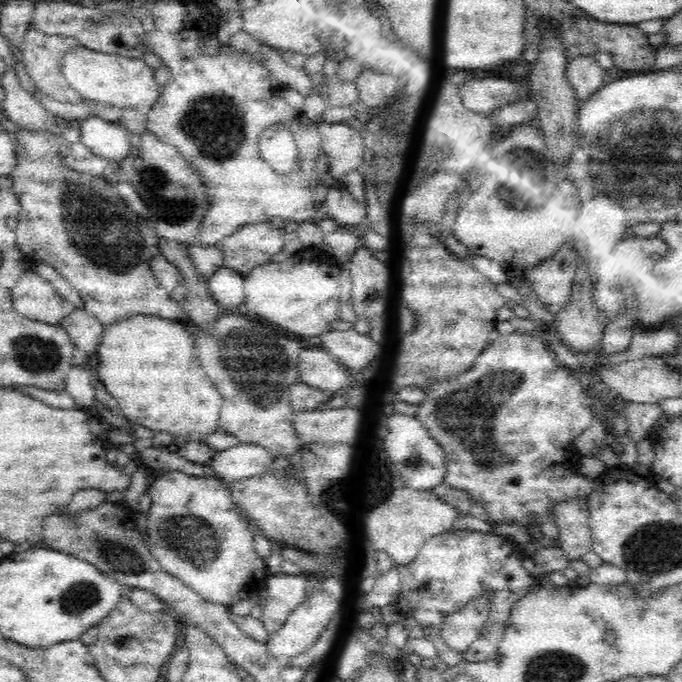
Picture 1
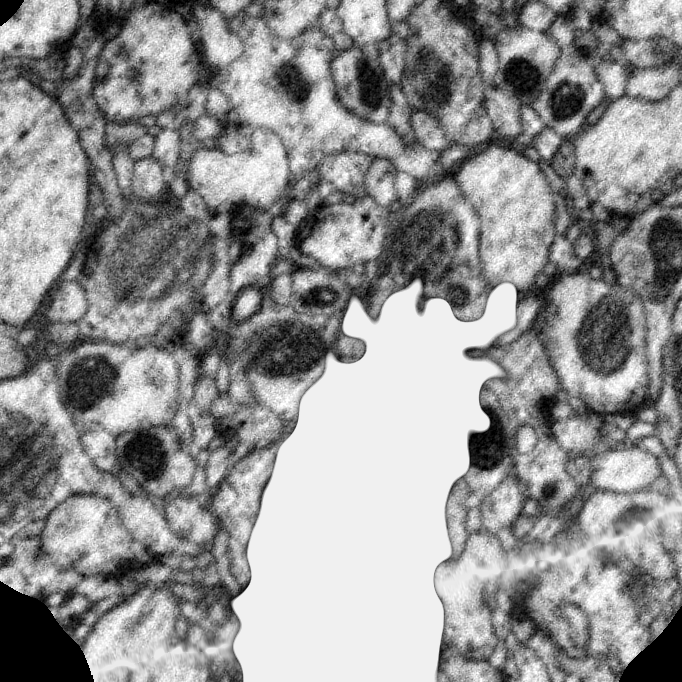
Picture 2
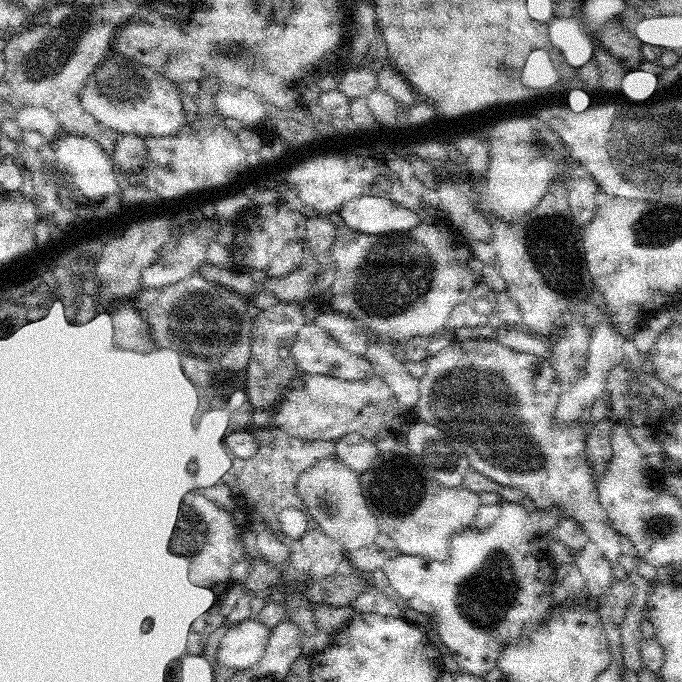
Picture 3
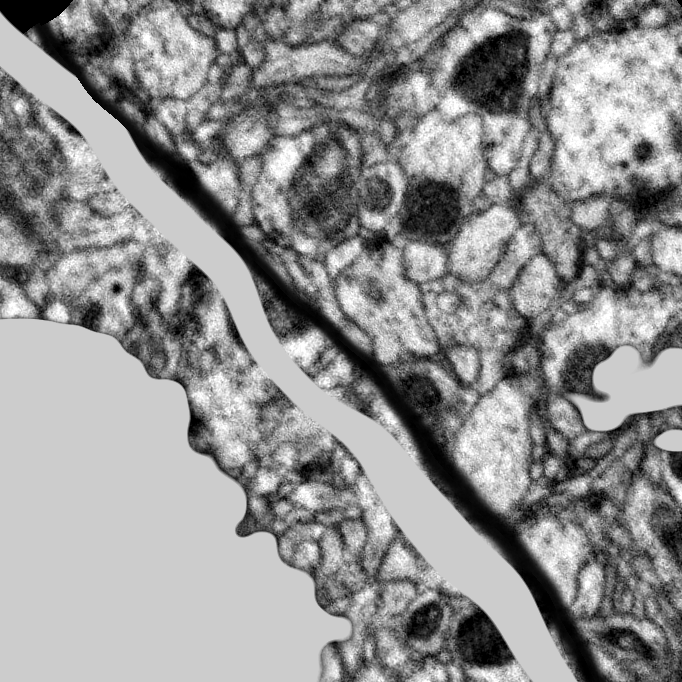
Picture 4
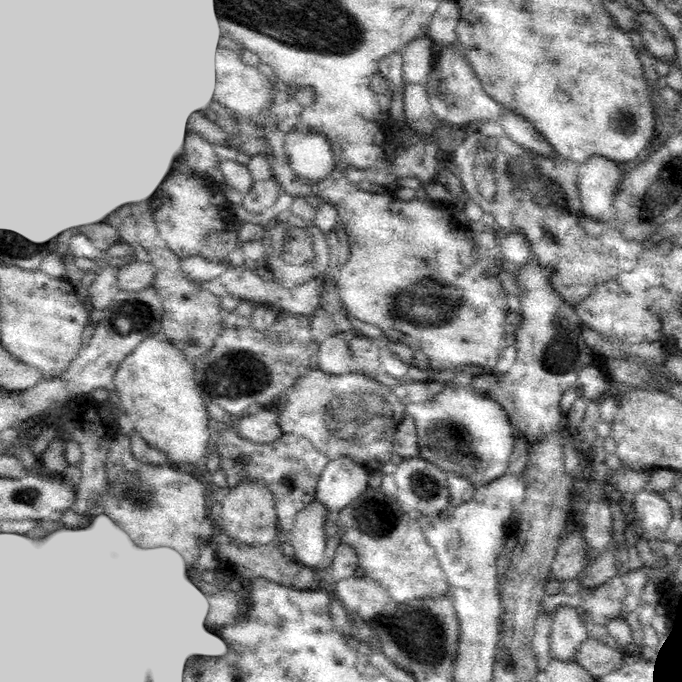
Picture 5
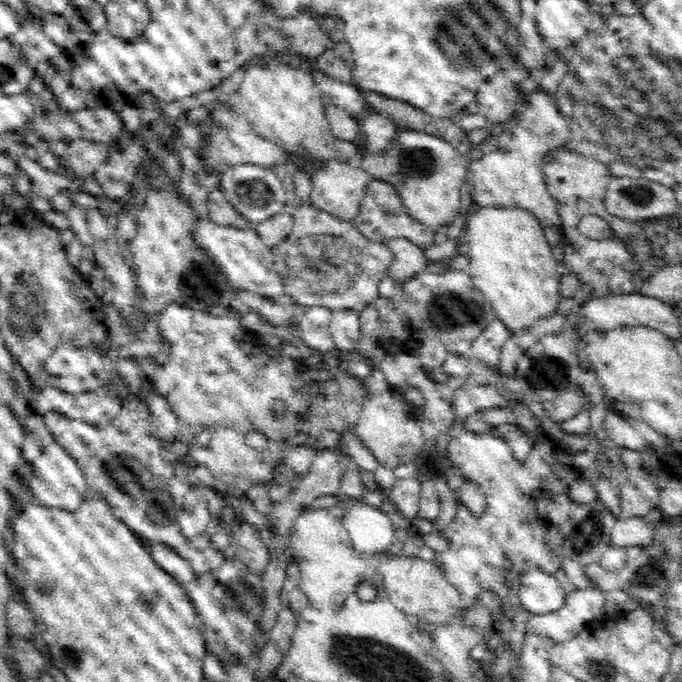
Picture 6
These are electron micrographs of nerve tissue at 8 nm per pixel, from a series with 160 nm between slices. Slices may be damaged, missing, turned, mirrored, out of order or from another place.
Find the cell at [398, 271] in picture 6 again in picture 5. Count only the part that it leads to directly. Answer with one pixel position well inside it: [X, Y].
[263, 428]

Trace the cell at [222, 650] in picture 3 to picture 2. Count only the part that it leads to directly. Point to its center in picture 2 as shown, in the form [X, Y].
[631, 470]

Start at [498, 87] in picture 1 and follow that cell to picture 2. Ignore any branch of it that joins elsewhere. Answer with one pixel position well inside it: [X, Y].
[70, 303]

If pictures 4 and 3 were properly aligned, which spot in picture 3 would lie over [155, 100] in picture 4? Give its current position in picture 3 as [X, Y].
[642, 318]

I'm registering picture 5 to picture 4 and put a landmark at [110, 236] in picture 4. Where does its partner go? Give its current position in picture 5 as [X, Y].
[579, 245]

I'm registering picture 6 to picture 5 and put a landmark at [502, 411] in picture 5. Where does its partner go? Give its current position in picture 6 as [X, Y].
[182, 267]

